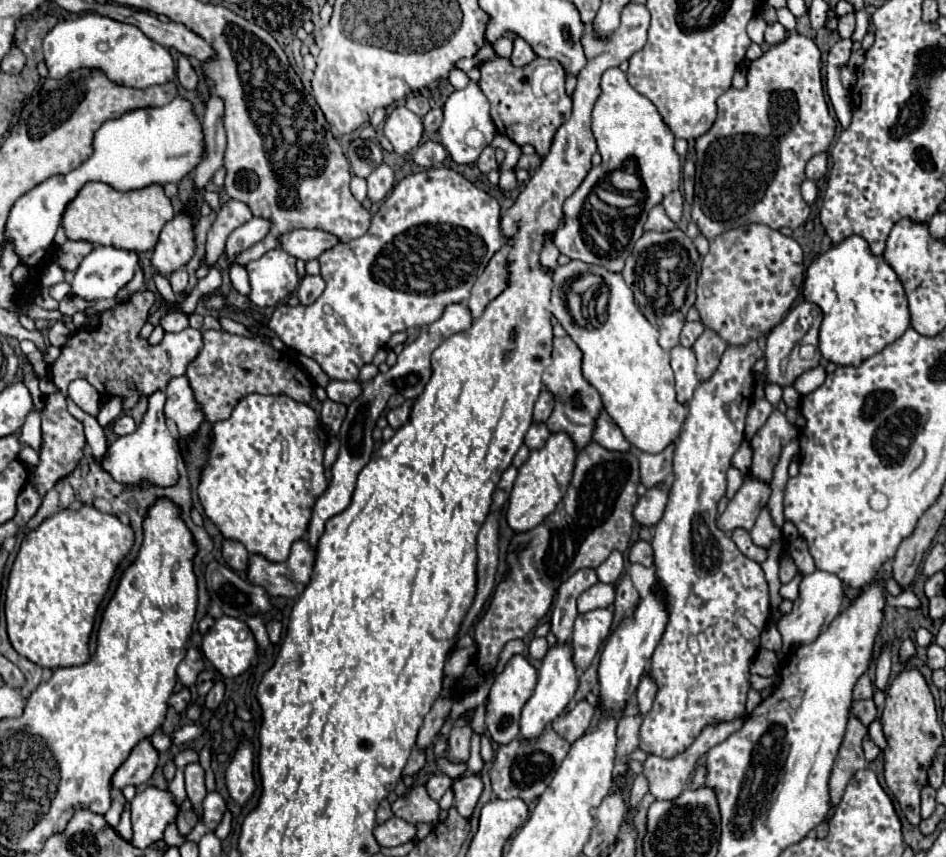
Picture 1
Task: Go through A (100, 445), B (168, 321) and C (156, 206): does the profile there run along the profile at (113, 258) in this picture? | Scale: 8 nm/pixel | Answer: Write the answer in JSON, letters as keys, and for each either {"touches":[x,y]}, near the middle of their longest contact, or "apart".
{"A":"apart","B":"apart","C":{"touches":[117,248]}}

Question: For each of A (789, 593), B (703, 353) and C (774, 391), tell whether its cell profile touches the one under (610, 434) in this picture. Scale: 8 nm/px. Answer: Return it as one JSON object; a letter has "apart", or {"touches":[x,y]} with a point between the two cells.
{"A":"apart","B":"apart","C":"apart"}

